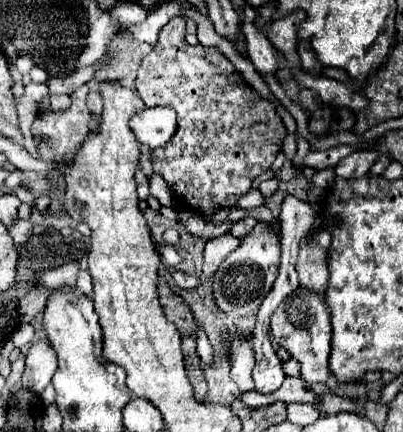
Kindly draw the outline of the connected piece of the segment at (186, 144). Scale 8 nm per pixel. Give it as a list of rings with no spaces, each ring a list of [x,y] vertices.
[[[173,17],[161,29],[157,45],[139,65],[135,87],[147,107],[167,105],[177,111],[177,133],[167,145],[151,153],[153,171],[167,181],[175,199],[183,207],[193,209],[203,217],[211,217],[221,207],[235,205],[239,197],[251,189],[253,181],[271,169],[275,157],[281,153],[281,143],[287,131],[275,111],[275,105],[249,87],[241,73],[217,47],[187,45],[183,17]]]

